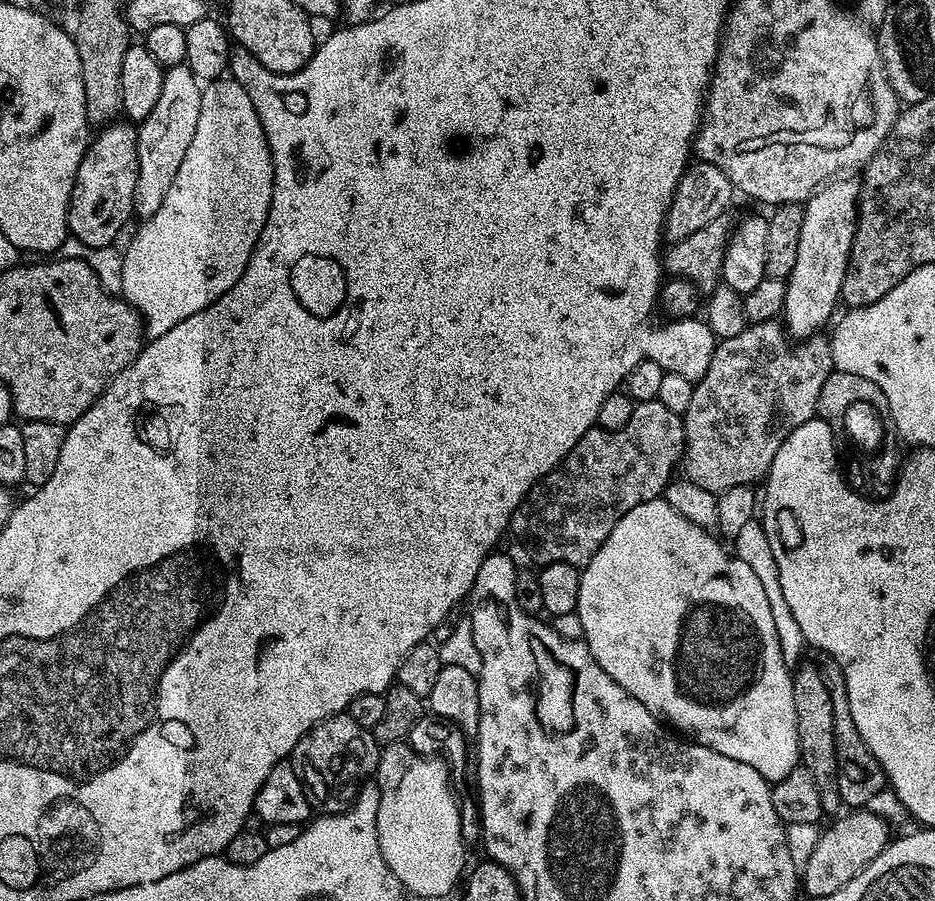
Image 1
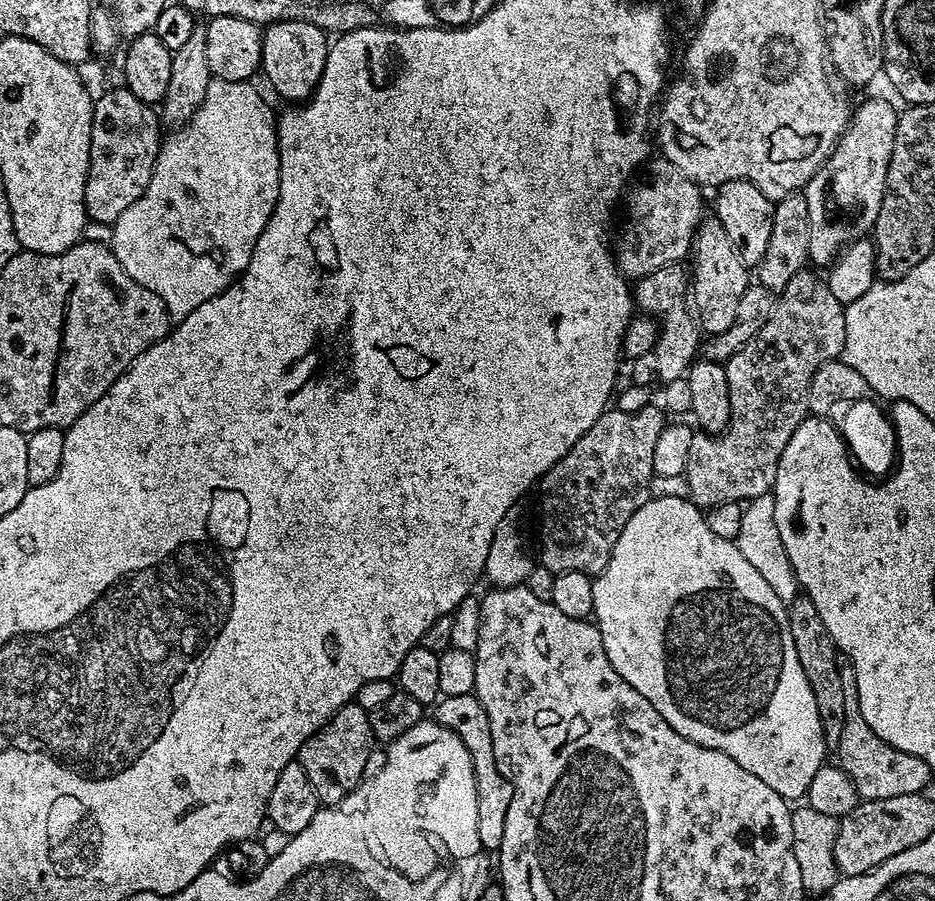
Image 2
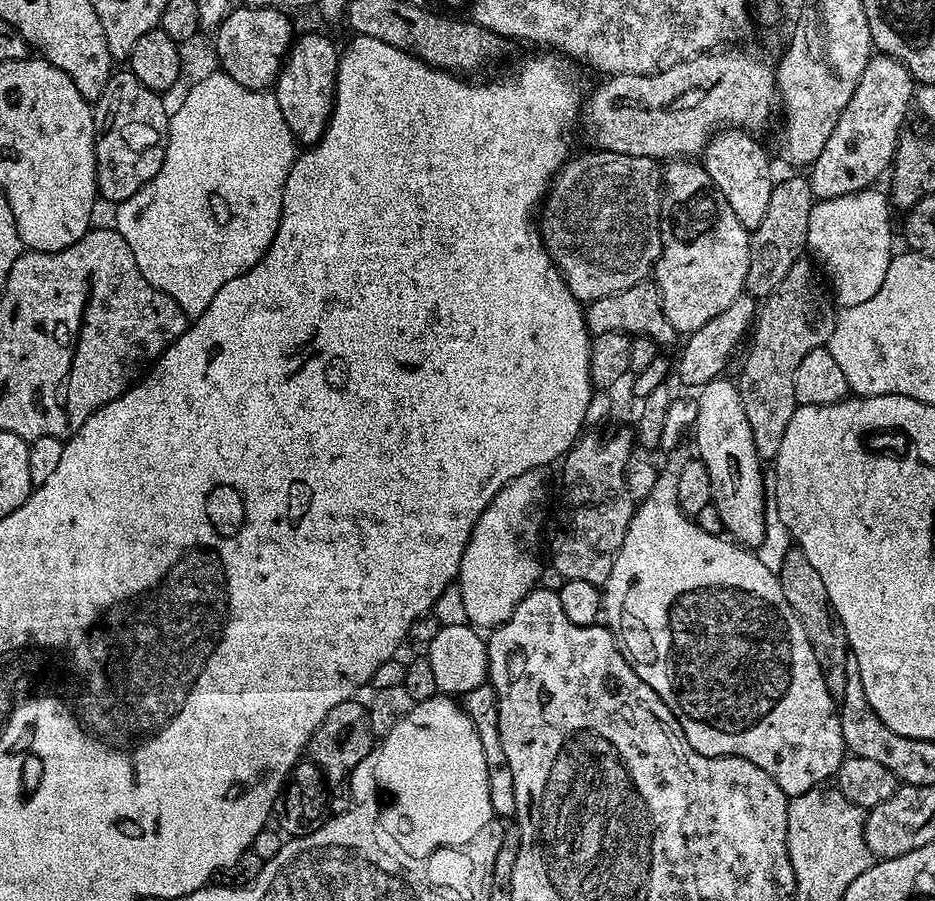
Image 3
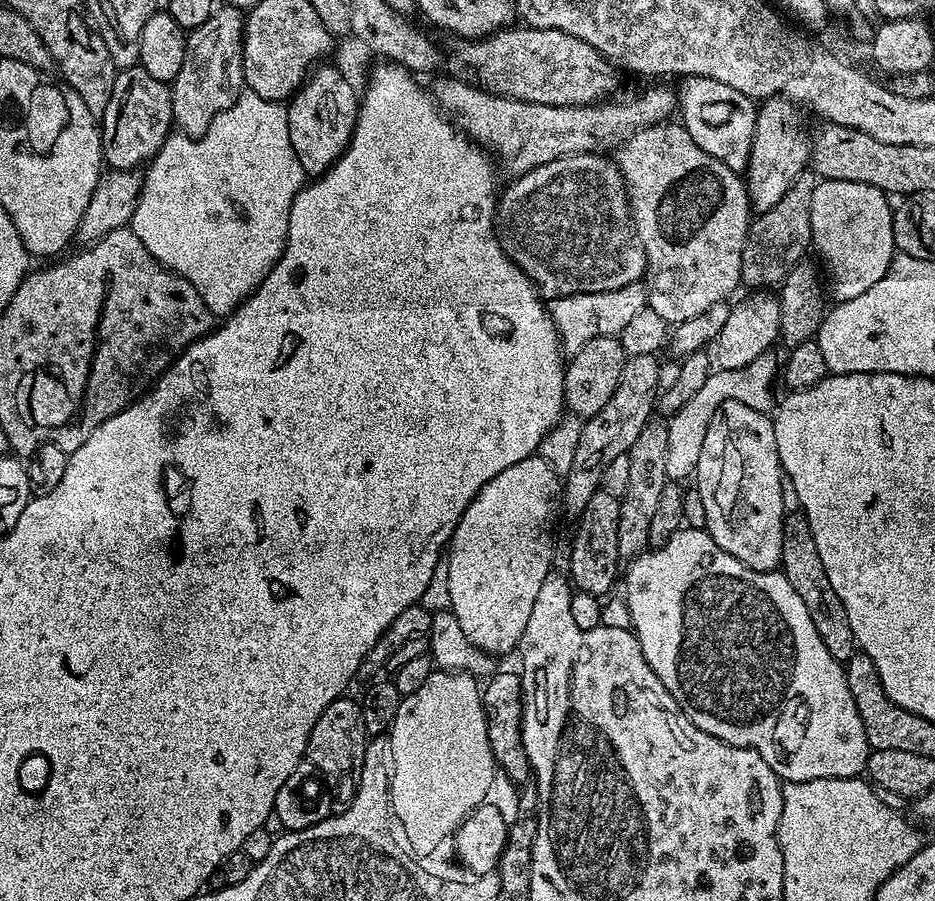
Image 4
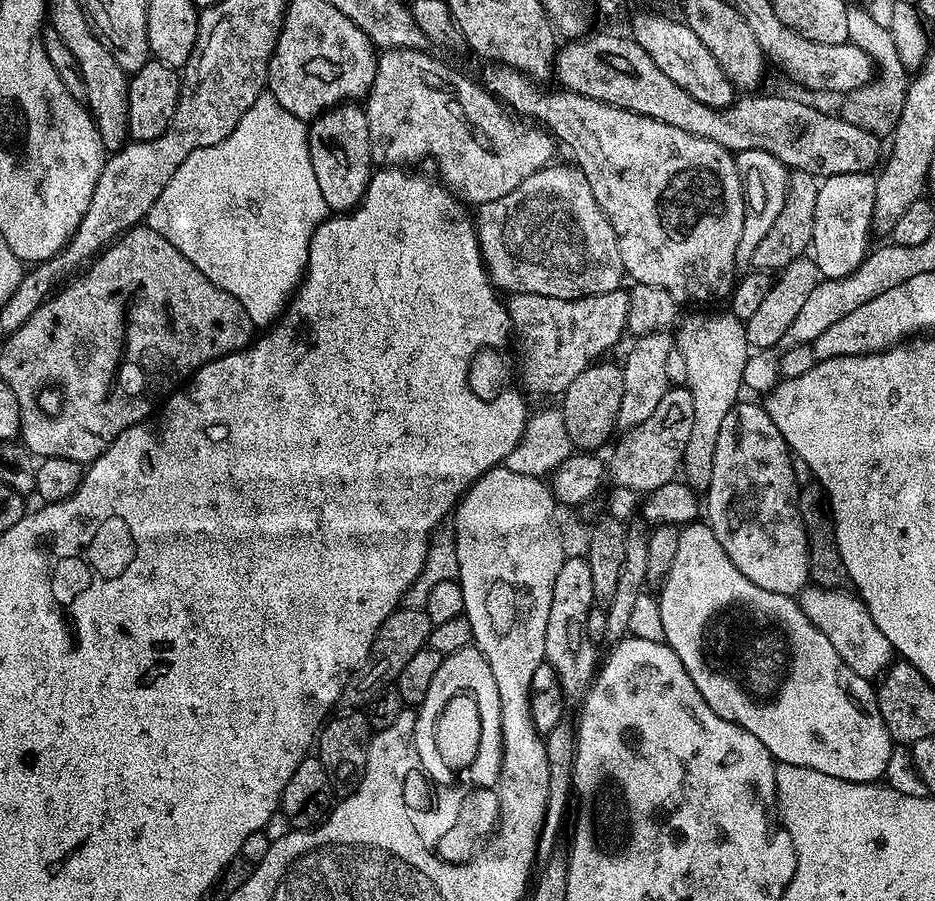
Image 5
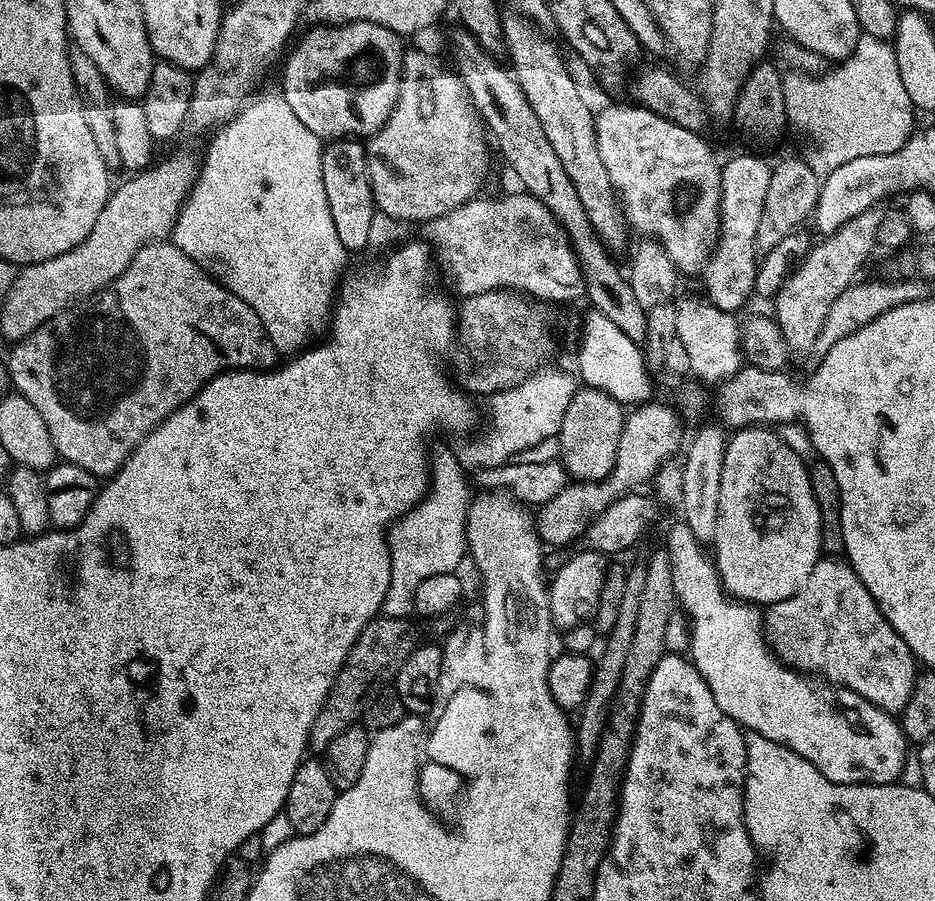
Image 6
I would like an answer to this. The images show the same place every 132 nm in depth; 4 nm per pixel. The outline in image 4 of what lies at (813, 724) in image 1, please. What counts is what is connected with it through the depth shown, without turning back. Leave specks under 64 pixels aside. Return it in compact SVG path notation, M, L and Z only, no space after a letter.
M799 510L789 511L784 517L780 568L790 586L798 590L798 598L806 602L806 610L810 610L814 630L818 630L818 638L822 638L826 650L830 650L835 660L846 662L852 657L852 653L857 651L854 630L850 630L850 618L846 618L846 606L842 606L838 594L834 594L834 586L830 586L830 578L826 578L826 570L822 570L822 558L818 558L818 545L814 542L810 522Z

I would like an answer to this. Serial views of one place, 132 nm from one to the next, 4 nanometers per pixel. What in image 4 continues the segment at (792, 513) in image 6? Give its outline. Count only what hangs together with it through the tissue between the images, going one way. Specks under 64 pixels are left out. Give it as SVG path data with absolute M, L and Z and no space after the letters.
M737 400L722 402L718 406L718 410L714 410L714 418L710 418L710 426L706 430L706 438L702 438L702 455L698 458L698 466L694 473L694 479L696 479L694 489L701 495L702 503L706 510L705 529L708 535L714 538L714 542L718 542L718 546L722 550L726 550L726 554L738 558L738 562L742 562L754 570L758 570L759 572L777 571L780 568L780 559L782 558L782 526L784 525L784 517L786 515L786 507L784 508L786 477L784 475L784 467L780 465L780 459L778 458L778 442L774 442L772 416L754 410Z

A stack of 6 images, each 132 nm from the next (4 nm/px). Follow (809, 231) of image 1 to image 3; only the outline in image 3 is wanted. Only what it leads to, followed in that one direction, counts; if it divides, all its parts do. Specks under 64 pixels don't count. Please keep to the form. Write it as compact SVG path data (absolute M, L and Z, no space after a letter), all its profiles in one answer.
M873 55L866 70L862 70L862 78L850 102L846 102L846 110L842 110L842 118L838 118L822 154L810 165L813 197L829 200L871 189L875 185L872 183L891 169L902 135L900 123L913 100L914 81L906 65L893 56Z

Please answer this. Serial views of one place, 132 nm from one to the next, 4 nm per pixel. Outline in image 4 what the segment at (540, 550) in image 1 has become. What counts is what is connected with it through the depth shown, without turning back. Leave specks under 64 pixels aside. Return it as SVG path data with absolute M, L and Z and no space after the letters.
M599 490L575 521L576 533L572 532L570 536L573 542L570 579L579 591L597 598L604 598L622 572L622 561L618 552L619 504L617 497Z

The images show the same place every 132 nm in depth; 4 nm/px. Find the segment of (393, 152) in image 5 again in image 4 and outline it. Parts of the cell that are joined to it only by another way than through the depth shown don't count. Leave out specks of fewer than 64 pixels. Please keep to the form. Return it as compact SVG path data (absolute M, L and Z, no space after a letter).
M460 78L440 80L434 88L439 107L450 114L450 119L465 136L476 141L481 148L494 154L499 167L509 172L509 177L524 176L546 162L581 152L597 153L610 144L616 146L632 135L636 129L662 124L677 111L678 96L675 91L663 88L656 82L653 88L644 88L640 96L629 100L609 99L607 102L585 104L583 108L546 106L525 100L512 100L498 96Z

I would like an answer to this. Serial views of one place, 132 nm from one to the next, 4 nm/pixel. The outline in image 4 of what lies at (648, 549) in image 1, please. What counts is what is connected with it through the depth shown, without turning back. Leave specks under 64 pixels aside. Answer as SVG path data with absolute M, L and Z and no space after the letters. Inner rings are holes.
M769 350L754 358L748 366L741 369L719 369L709 372L702 390L694 394L677 412L667 417L668 435L666 441L666 470L669 474L675 472L695 473L698 458L702 455L702 438L706 438L706 430L710 426L710 418L714 418L714 410L727 400L737 400L754 410L768 414L773 411L772 387L778 384L778 373L782 364L776 360L775 351ZM689 526L681 527L679 532L672 535L661 548L652 548L645 550L635 560L627 565L626 571L622 576L622 584L624 580L624 600L628 603L628 616L632 619L630 628L635 633L637 642L640 643L642 654L646 658L646 662L654 670L654 674L658 674L658 678L662 682L662 686L666 686L666 690L677 700L678 706L686 714L686 718L690 718L690 722L702 730L706 734L710 734L714 738L718 738L722 742L734 745L735 748L752 748L762 758L762 762L766 762L766 766L770 766L770 770L774 770L774 774L780 777L781 781L793 784L794 782L806 782L807 780L850 780L859 777L861 773L867 769L870 749L868 747L868 739L866 738L866 730L862 718L858 714L858 706L854 702L854 694L850 692L848 685L848 674L845 665L839 660L835 660L830 654L830 650L826 650L826 645L822 642L822 638L818 638L818 630L814 630L814 622L810 618L810 610L806 610L806 602L802 602L802 598L798 598L798 590L794 590L794 586L790 586L790 582L784 577L783 571L775 572L759 572L750 566L746 566L742 562L738 562L738 558L734 558L730 554L726 554L726 550L722 550L718 546L718 542L714 542L714 538L708 535L705 529L694 529Z

